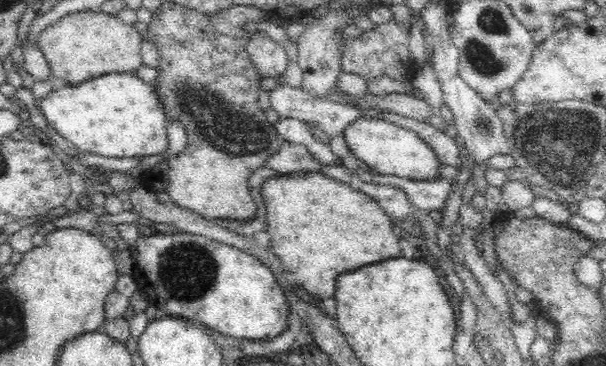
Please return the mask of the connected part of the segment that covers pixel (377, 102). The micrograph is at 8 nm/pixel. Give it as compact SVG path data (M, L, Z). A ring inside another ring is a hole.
M337 85L330 90L329 100L351 105L352 107L371 108L377 111L393 112L408 118L426 122L426 119L434 115L434 111L426 105L426 101L415 98L412 94L386 94L386 96L374 96L366 92L364 96L356 98L343 92Z

